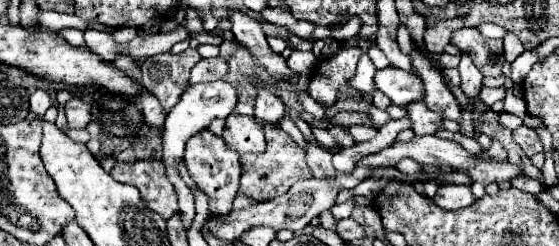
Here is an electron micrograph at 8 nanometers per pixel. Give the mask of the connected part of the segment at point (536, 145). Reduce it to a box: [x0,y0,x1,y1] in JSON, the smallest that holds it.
[513,125,543,157]

